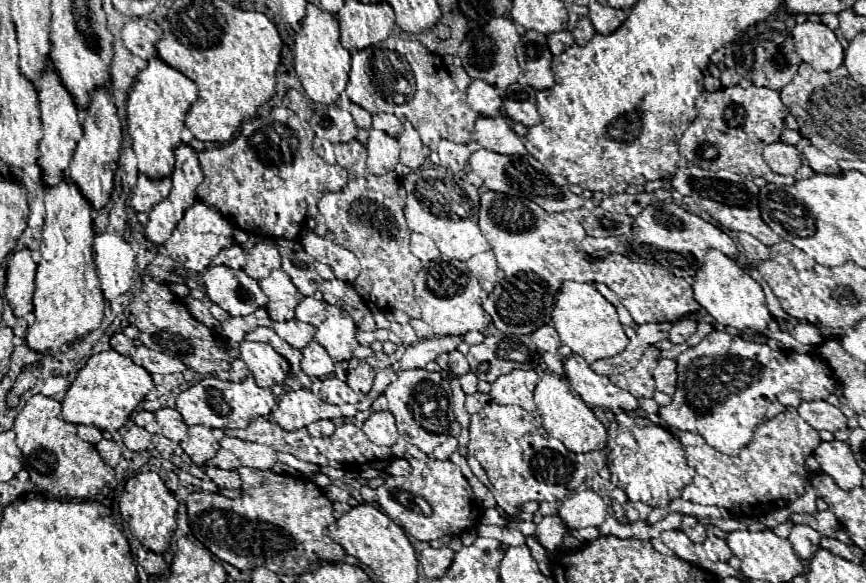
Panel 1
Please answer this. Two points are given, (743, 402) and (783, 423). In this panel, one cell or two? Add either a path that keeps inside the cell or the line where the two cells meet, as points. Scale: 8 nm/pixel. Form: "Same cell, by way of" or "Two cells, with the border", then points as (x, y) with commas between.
Two cells, with the border (724, 454), (736, 455), (744, 446), (751, 442), (754, 430), (762, 422), (771, 420), (774, 416), (786, 411), (788, 408), (797, 407)

